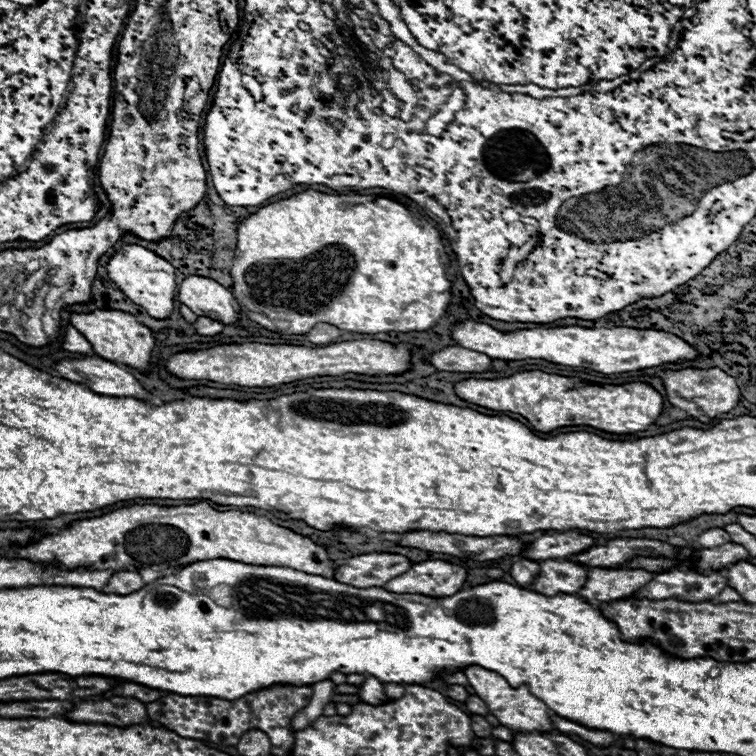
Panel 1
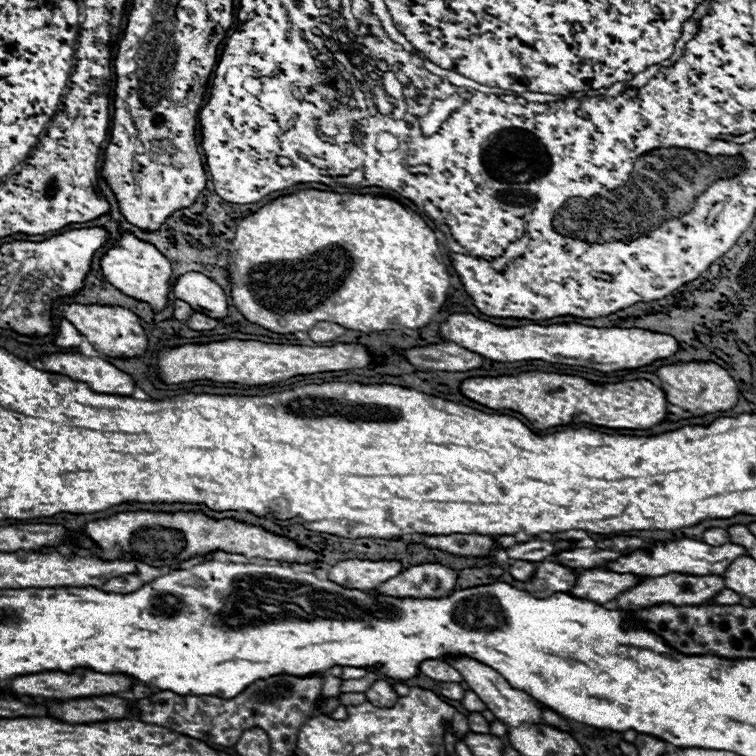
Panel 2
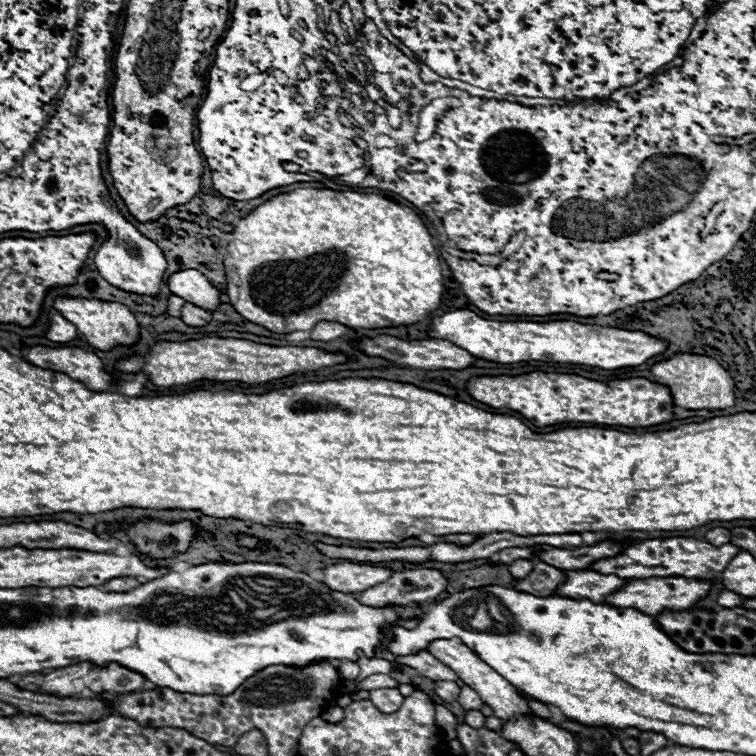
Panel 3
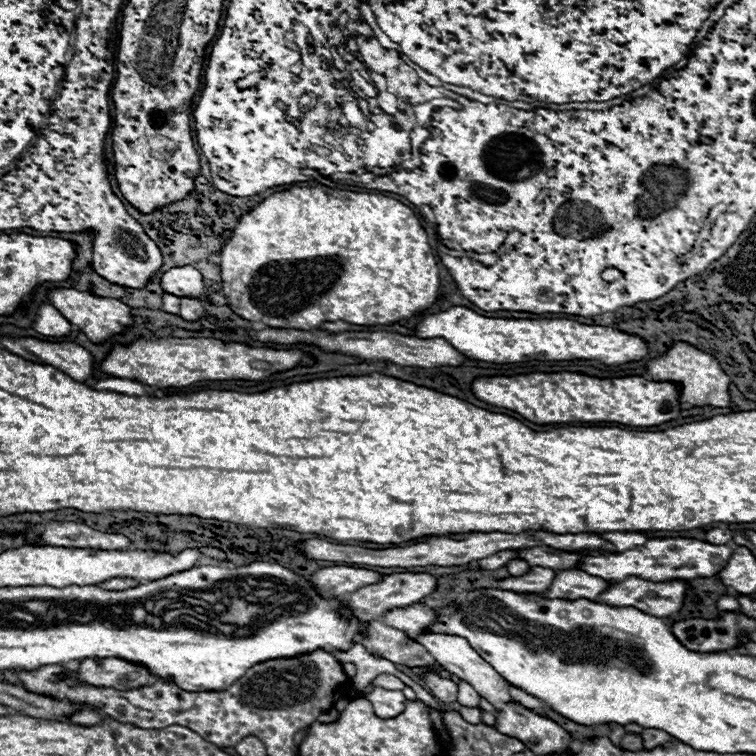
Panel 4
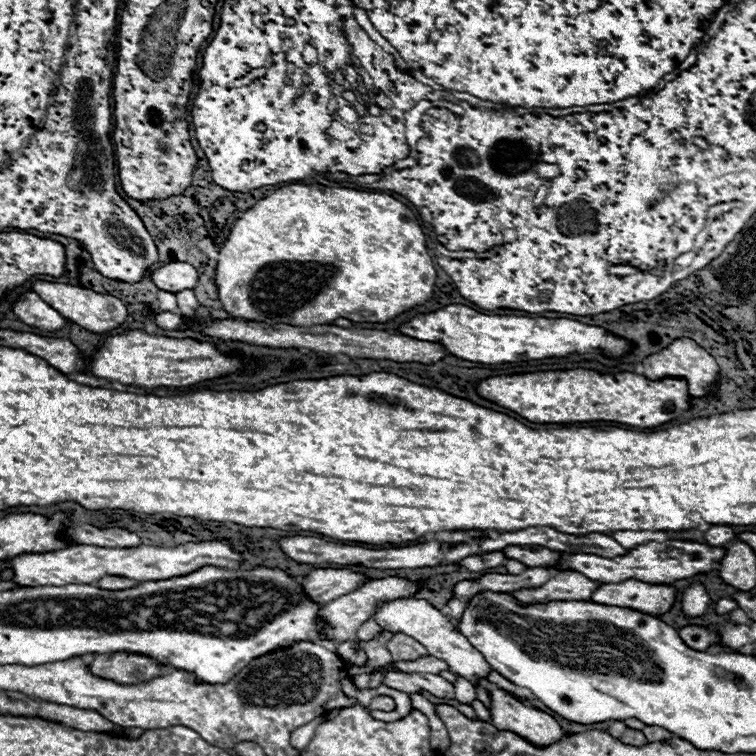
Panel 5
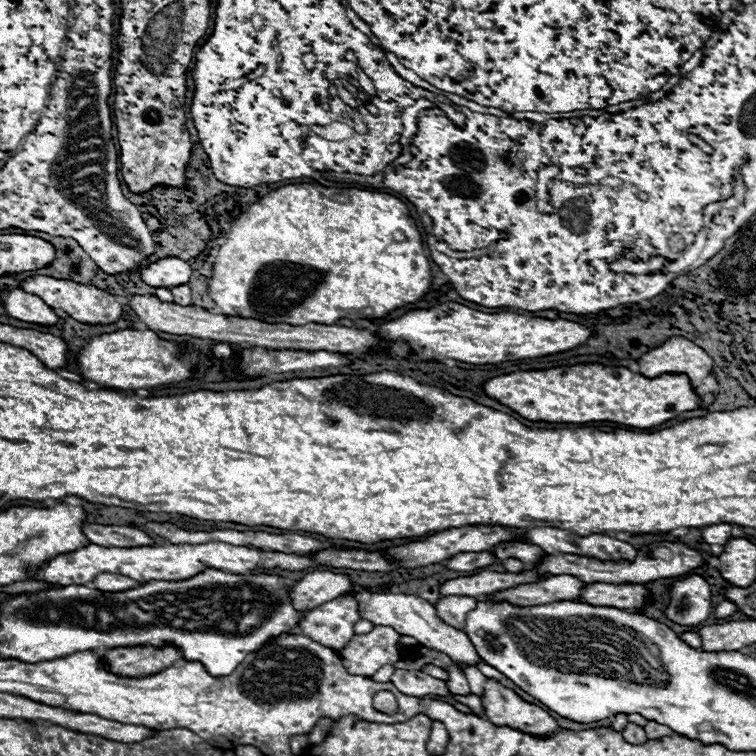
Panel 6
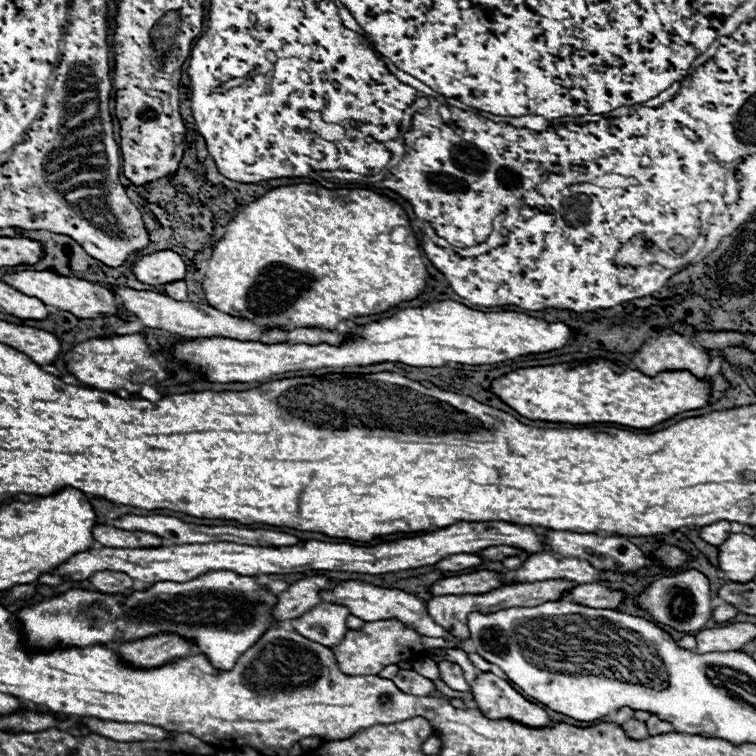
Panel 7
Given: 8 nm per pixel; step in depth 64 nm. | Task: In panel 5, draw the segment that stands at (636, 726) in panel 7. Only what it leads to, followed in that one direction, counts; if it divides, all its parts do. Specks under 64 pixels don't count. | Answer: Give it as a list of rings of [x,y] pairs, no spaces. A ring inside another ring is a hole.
[[[626,728],[626,732],[622,734],[620,738],[624,744],[630,744],[630,746],[644,746],[648,740],[646,736],[640,732],[640,730],[634,730],[634,728]]]

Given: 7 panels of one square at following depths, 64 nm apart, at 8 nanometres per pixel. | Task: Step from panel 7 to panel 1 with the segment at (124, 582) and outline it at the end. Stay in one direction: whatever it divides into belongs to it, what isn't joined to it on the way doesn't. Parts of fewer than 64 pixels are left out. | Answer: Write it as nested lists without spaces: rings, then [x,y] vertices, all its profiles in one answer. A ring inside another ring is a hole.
[[[120,572],[114,574],[108,584],[102,588],[104,594],[132,594],[144,586],[140,574],[136,572]]]

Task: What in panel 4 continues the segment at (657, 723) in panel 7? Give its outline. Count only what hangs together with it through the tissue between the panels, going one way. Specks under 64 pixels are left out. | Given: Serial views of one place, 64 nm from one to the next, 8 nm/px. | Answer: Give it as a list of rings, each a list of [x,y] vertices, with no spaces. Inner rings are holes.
[[[644,728],[642,730],[642,738],[644,738],[644,748],[654,748],[654,746],[660,746],[660,744],[666,744],[672,740],[672,736],[664,730],[656,730],[656,728]]]

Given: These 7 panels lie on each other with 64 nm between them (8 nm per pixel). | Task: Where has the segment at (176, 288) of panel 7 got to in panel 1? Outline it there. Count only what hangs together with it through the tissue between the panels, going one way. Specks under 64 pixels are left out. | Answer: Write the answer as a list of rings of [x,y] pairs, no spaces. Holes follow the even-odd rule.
[[[198,316],[198,320],[194,322],[194,330],[202,336],[212,336],[212,334],[218,334],[224,326],[212,318],[206,318],[206,316]]]

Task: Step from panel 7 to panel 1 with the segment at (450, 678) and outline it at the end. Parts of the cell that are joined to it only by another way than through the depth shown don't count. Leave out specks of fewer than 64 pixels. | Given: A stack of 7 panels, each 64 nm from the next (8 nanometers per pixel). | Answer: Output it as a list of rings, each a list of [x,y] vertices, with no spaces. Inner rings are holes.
[[[470,694],[468,696],[468,700],[466,700],[466,706],[468,706],[468,710],[472,712],[472,714],[480,714],[480,716],[486,716],[490,710],[488,710],[488,706],[484,704],[484,700],[482,698],[478,698],[476,694]]]

